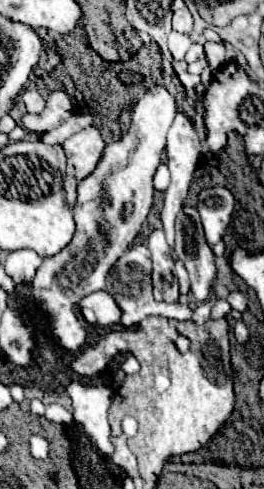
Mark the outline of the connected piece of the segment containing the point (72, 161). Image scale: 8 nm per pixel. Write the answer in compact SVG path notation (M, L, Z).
M89 126L71 138L63 142L65 154L67 154L67 172L73 174L77 180L83 180L83 176L91 174L91 168L99 162L99 156L103 152L103 138L101 132L95 126Z

